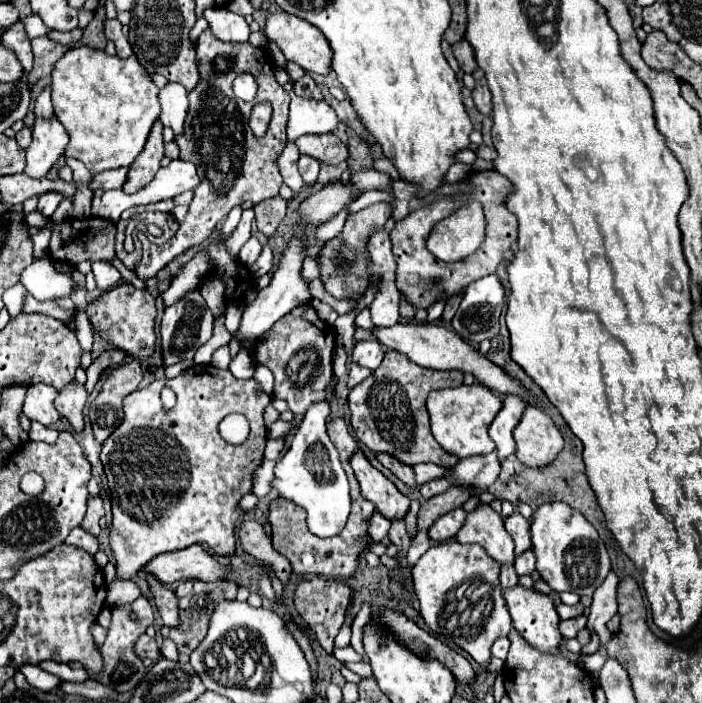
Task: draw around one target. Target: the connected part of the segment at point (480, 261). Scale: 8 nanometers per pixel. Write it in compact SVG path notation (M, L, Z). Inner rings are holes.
M493 169L491 171L473 171L465 181L471 185L469 193L445 195L445 197L417 209L417 211L411 211L403 221L397 221L391 231L393 253L395 253L395 261L397 261L397 287L413 303L413 307L427 309L435 301L447 299L447 297L463 291L469 283L473 283L489 273L495 273L497 265L503 259L503 253L509 251L513 247L513 243L517 241L517 219L507 211L507 207L503 203L503 197L509 193L511 183ZM469 201L477 201L483 207L485 221L487 221L485 241L481 243L481 247L473 255L469 255L463 261L457 261L457 263L439 261L427 249L429 231L435 227L435 223L453 215L455 209L459 209L461 205L465 205Z

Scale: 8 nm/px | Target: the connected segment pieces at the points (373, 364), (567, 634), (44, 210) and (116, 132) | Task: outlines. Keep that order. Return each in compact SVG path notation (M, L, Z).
M357 341L353 355L351 355L351 361L373 371L383 361L383 355L385 355L383 347L377 341Z
M581 615L581 617L575 617L575 619L567 619L567 621L561 621L559 623L559 631L563 635L563 639L573 639L583 627L587 625L587 615Z
M45 193L43 197L39 197L37 211L39 211L41 215L53 215L61 199L63 199L63 195L59 195L59 193Z
M91 47L69 49L53 67L51 95L55 117L69 135L65 157L75 157L91 173L129 167L143 151L153 121L159 117L159 89L135 55L123 59Z

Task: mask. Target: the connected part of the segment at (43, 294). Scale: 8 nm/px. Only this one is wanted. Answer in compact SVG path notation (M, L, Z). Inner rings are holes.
M35 259L21 273L21 283L37 301L57 301L69 297L73 291L73 279L67 273L61 273L49 263L51 259Z

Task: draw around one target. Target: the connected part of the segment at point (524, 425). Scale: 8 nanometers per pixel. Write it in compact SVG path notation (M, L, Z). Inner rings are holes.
M535 407L525 409L513 437L517 441L515 455L527 467L547 467L563 449L563 437L553 419Z

